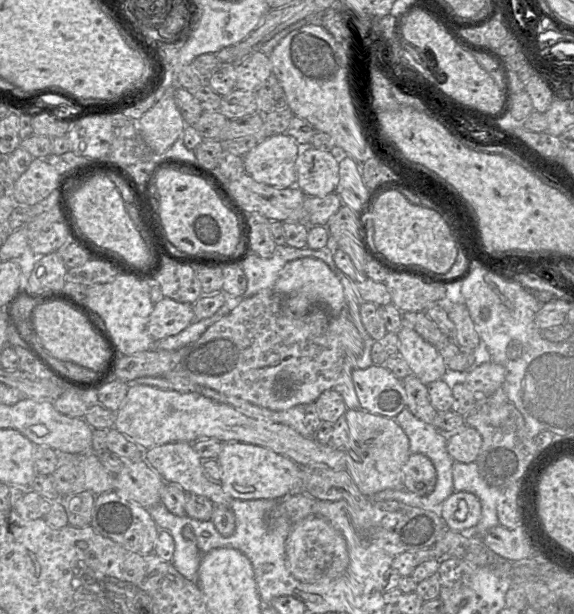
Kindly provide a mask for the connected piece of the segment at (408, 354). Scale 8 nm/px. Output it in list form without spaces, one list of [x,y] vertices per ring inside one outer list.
[[[402,327],[397,335],[399,355],[407,362],[412,375],[425,385],[443,378],[448,369],[433,345],[409,327]]]

